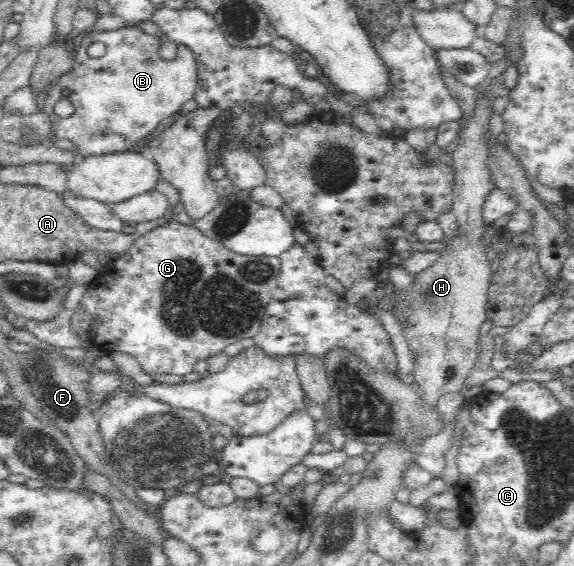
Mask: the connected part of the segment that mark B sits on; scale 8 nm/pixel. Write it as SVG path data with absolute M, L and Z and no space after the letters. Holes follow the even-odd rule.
M128 25L108 32L104 30L104 32L89 34L76 50L72 70L59 76L57 82L46 91L42 112L51 119L54 138L67 138L72 141L79 151L79 157L132 150L136 143L146 140L147 136L160 126L162 120L178 112L186 101L194 99L198 77L197 59L193 50L177 44L178 51L174 60L163 60L158 53L162 42L166 42L165 37L150 36L140 28ZM96 41L102 42L106 51L103 56L92 58L86 53L86 48ZM62 90L68 90L68 100L75 108L68 118L61 118L54 113L54 105L62 98Z

